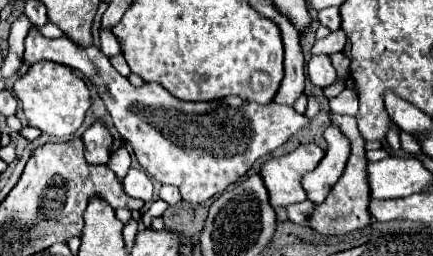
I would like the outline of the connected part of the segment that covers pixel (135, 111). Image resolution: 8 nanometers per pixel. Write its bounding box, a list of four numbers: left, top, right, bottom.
[17,29,311,203]

